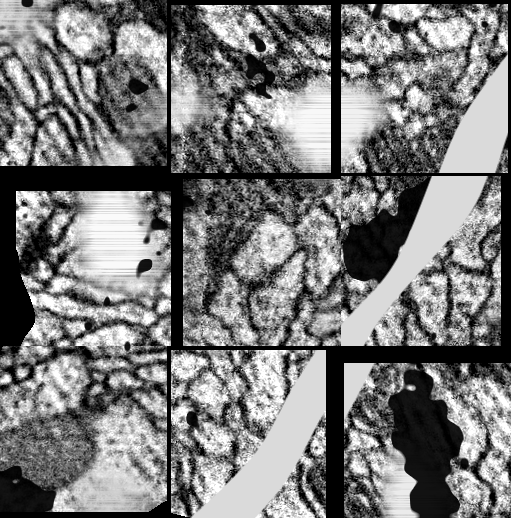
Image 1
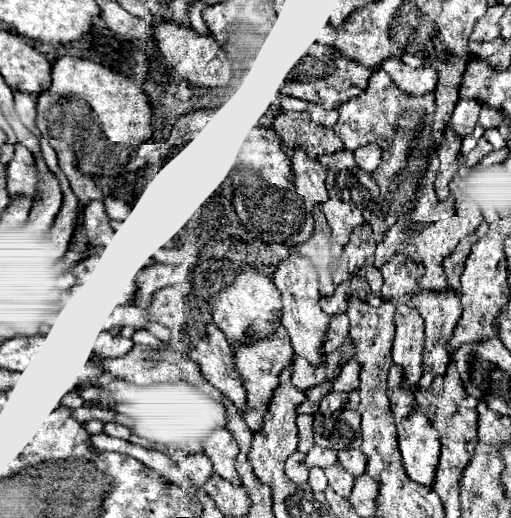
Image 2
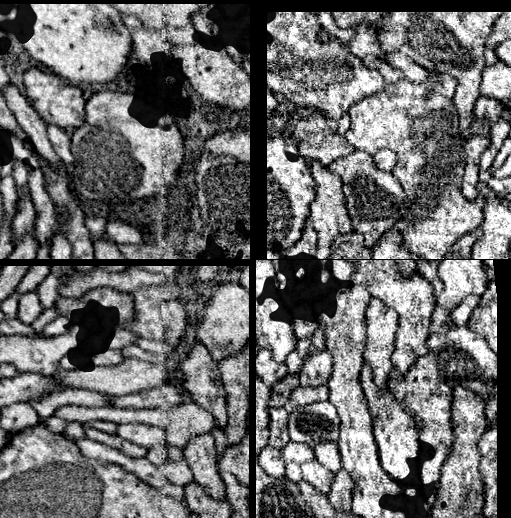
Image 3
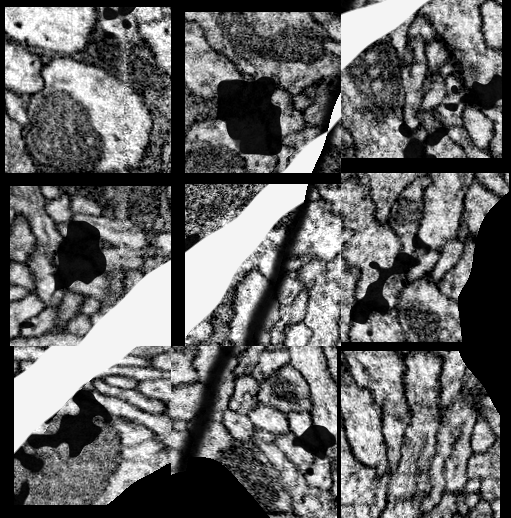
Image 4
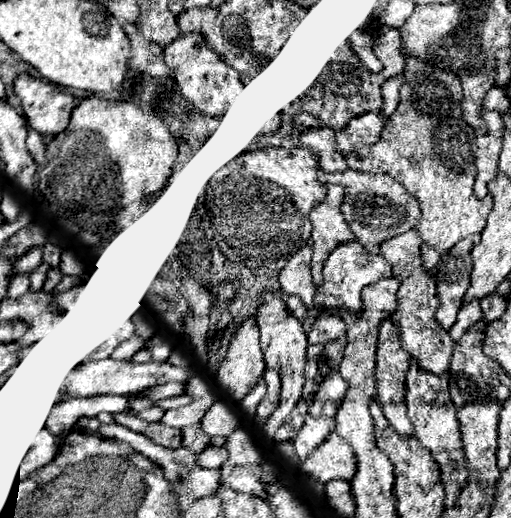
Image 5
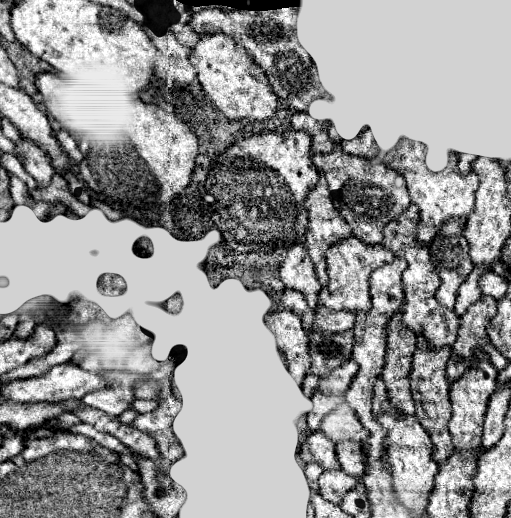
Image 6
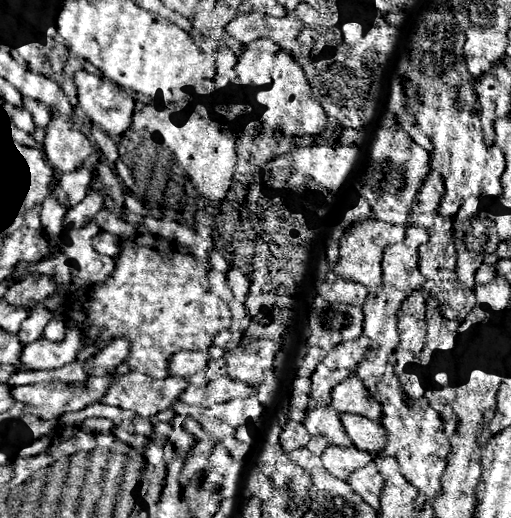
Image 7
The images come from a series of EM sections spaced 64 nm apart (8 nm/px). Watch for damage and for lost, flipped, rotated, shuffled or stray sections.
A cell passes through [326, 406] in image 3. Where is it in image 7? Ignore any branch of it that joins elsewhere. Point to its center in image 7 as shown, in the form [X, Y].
[351, 397]

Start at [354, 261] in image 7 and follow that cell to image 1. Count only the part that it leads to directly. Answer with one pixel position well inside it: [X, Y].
[361, 205]

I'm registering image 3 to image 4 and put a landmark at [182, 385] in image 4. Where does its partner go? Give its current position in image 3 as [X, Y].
[177, 410]

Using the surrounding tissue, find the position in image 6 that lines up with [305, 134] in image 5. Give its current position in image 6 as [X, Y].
[295, 114]

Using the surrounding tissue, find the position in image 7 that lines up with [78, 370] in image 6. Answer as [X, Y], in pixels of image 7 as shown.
[109, 371]

